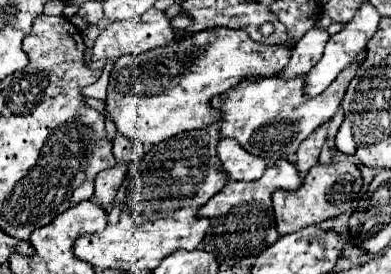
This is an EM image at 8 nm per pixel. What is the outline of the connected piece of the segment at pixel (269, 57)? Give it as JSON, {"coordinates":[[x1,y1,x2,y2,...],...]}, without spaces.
{"coordinates":[[213,28,207,32,199,32,195,36,187,36,183,40,175,40,173,46,161,46,149,50,141,56,121,56,111,72,107,86,107,112,111,114,117,132,129,140,141,144,159,144,169,140,181,132,205,128,217,122,221,116,209,104,215,94,221,94,241,82,249,82,251,76,273,76,289,62,291,50,285,46,263,46,253,42,245,30,231,28]]}

